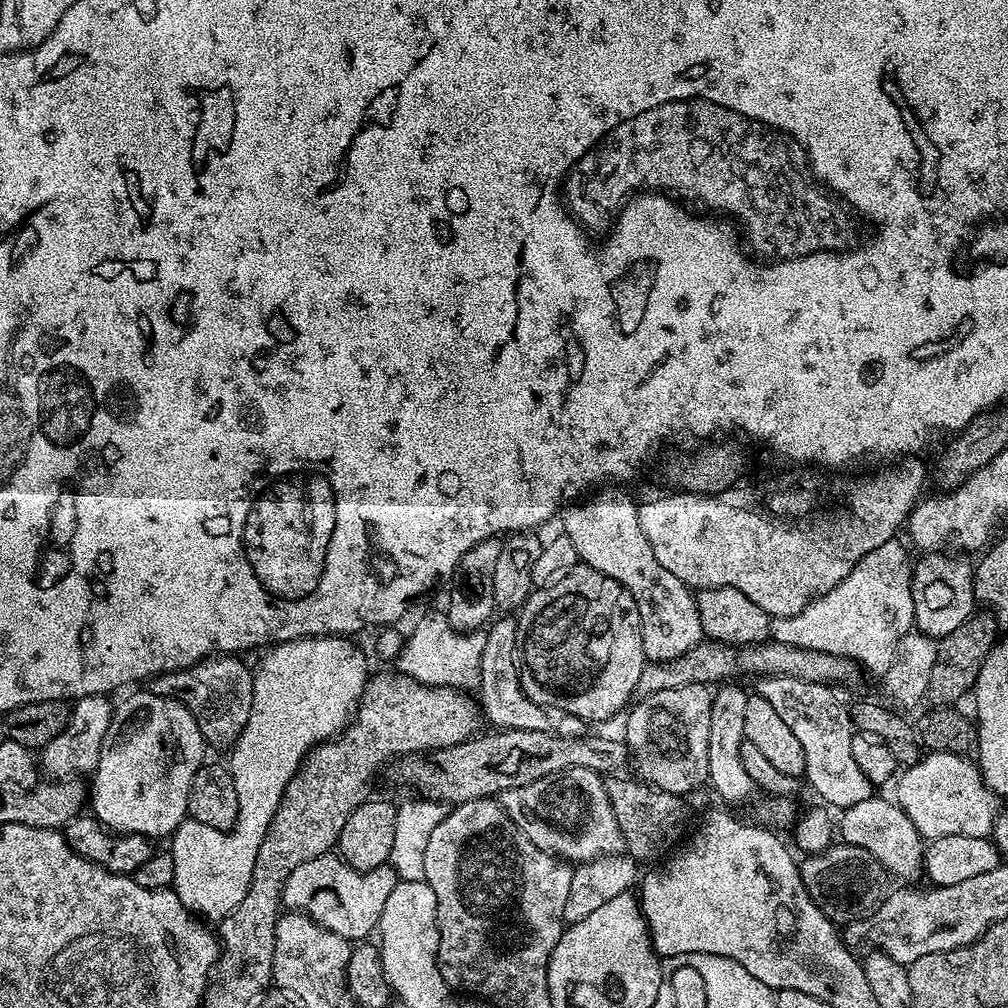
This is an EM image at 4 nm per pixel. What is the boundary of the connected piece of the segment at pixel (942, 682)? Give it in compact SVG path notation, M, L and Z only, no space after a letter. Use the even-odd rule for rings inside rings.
M987 610L977 611L968 617L958 630L939 637L936 645L936 657L934 667L930 669L930 686L927 699L936 706L952 706L964 695L971 693L976 686L976 679L982 670L982 662L987 658L997 643L996 628L998 622L991 612Z

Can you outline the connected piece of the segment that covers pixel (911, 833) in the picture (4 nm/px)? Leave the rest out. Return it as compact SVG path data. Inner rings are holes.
M873 794L866 802L858 802L854 806L843 809L838 816L838 836L843 843L853 844L869 852L880 863L889 877L900 879L900 882L916 882L921 879L924 870L925 841L918 834L914 822L900 809L900 805L891 799L883 800L880 794Z

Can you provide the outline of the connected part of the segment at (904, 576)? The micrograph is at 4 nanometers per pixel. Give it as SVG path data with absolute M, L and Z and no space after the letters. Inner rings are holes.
M901 539L884 542L882 546L870 551L858 562L838 584L826 593L821 593L810 603L790 618L772 619L770 630L771 639L784 643L790 647L816 650L820 653L841 656L847 660L868 668L876 676L882 676L889 668L891 659L894 658L895 647L906 633L913 631L914 600L912 592L912 560L901 543Z

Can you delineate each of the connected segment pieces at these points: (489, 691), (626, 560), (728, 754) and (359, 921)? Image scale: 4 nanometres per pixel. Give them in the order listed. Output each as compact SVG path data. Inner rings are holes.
M512 618L493 619L486 628L486 646L482 646L480 663L480 682L478 685L478 708L496 730L513 728L514 730L542 730L559 736L583 736L586 721L560 708L545 708L536 704L522 690L518 667L518 641L516 638L516 620Z
M604 486L593 500L585 499L565 507L562 532L574 542L574 550L578 550L587 567L614 578L614 582L630 590L638 606L645 657L652 662L676 659L705 639L700 606L693 589L674 578L654 558L650 542L642 534L642 522L638 522L637 501L632 501L624 490L620 486Z
M724 682L712 692L710 702L710 746L708 747L707 783L728 804L744 804L758 789L742 764L742 742L746 730L747 691L743 692L734 682Z
M327 852L318 858L310 858L310 862L302 862L302 866L298 866L298 870L294 870L290 878L286 878L282 904L285 909L303 912L326 930L346 938L349 942L364 942L371 937L368 936L371 932L373 935L379 929L386 898L390 898L390 890L394 890L396 883L398 883L398 877L391 866L375 868L369 872L359 872L339 855Z

